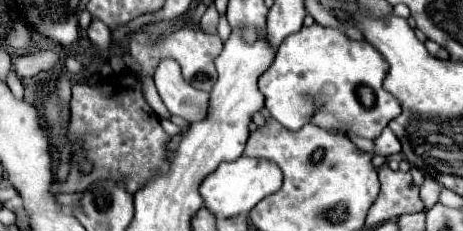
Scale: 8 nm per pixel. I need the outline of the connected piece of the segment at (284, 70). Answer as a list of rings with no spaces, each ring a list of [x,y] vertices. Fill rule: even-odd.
[[[312,24],[308,28],[304,26],[302,30],[290,34],[280,44],[274,62],[260,76],[258,86],[266,98],[266,110],[270,112],[270,116],[276,118],[288,130],[300,130],[304,124],[310,122],[310,124],[316,124],[320,128],[330,128],[330,130],[338,130],[344,134],[354,132],[362,138],[374,140],[388,126],[388,122],[400,114],[398,98],[390,96],[390,92],[386,92],[382,88],[382,80],[386,76],[386,70],[388,70],[386,60],[374,48],[370,48],[368,42],[364,42],[364,40],[354,42],[354,40],[348,40],[346,34],[340,30]],[[362,88],[370,88],[370,92],[374,96],[374,104],[370,108],[366,108],[360,100]]]

